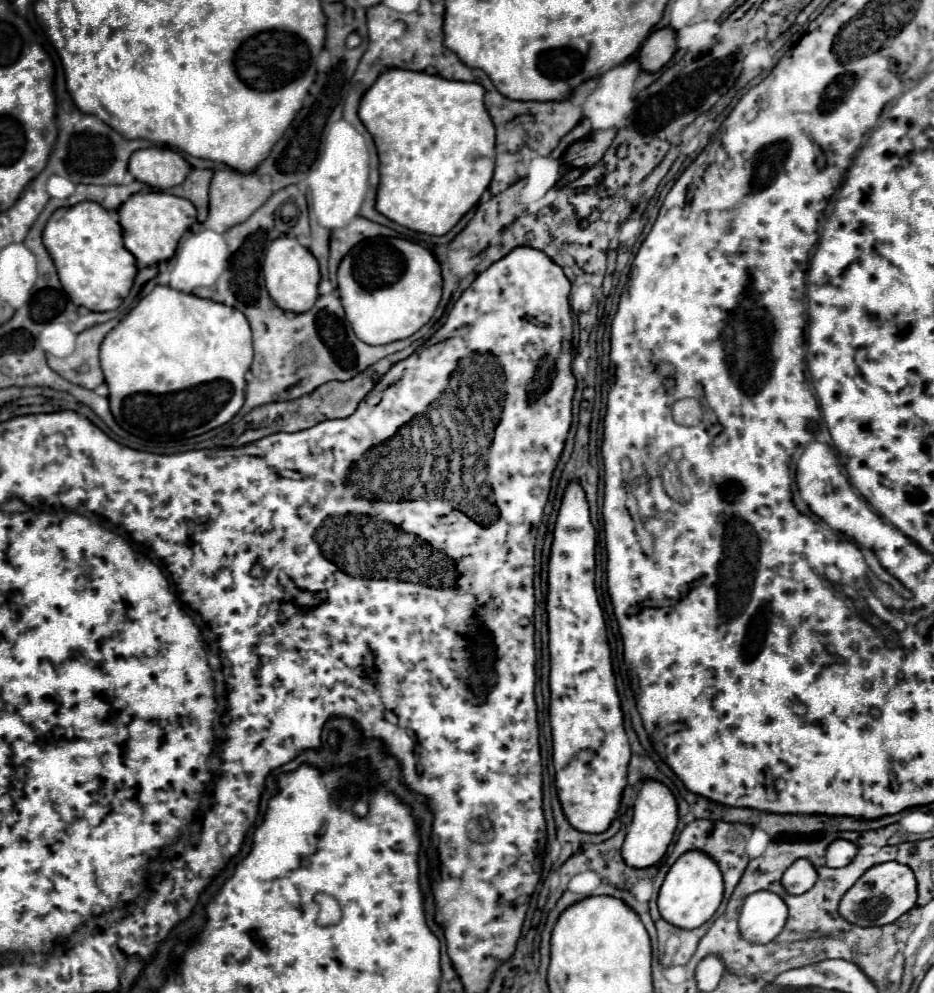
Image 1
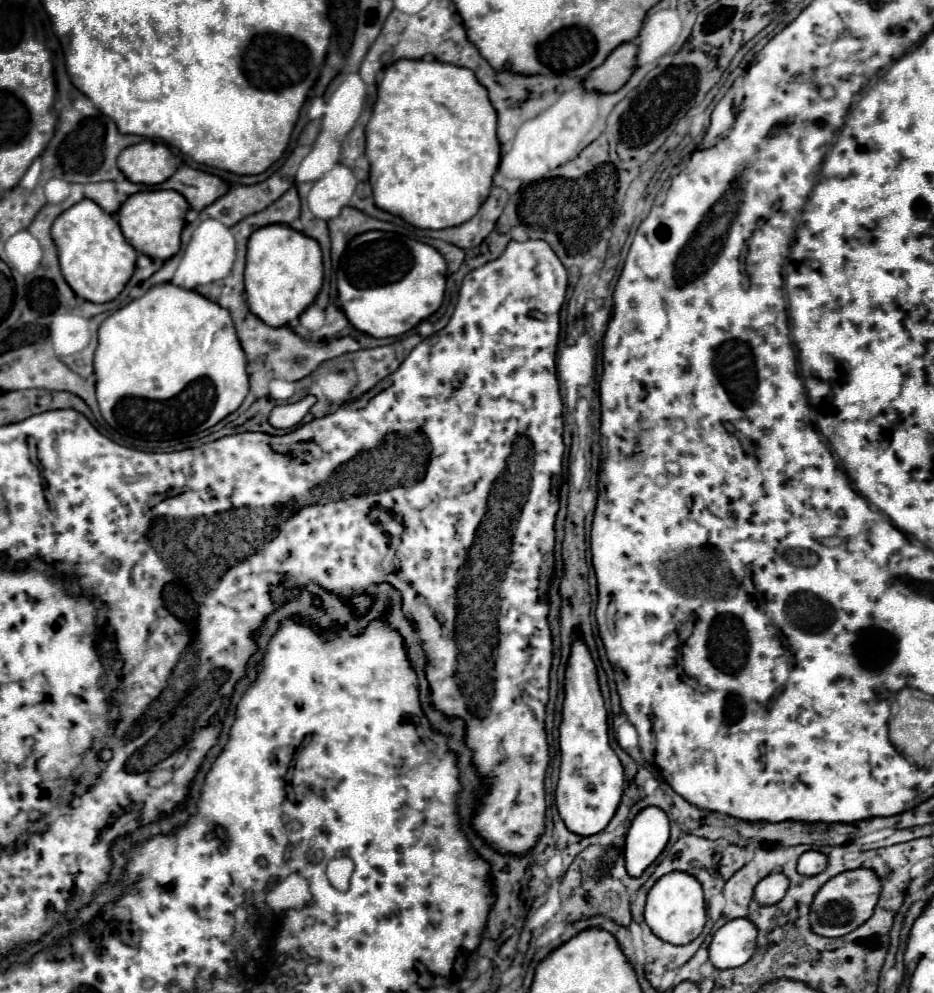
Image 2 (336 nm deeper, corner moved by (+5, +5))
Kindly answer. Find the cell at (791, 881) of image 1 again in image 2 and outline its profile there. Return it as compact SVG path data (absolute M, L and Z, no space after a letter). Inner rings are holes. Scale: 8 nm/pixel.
M782 872L770 874L764 880L760 880L758 886L754 888L754 900L760 906L772 906L784 898L786 890L788 890L788 878Z

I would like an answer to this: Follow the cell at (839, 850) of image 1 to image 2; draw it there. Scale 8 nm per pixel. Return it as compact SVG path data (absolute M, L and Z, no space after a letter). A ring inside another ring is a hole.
M808 850L798 860L798 872L802 876L816 876L816 874L820 874L826 868L826 862L828 860L826 860L824 854L820 854L816 850Z

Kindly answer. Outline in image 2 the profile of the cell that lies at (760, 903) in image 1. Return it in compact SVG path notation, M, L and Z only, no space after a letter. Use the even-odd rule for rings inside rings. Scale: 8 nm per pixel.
M730 920L710 942L710 964L718 970L738 968L746 964L756 948L756 928L750 920Z

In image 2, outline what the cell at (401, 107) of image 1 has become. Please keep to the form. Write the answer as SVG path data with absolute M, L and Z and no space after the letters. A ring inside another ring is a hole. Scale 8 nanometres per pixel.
M438 60L394 62L384 70L374 112L366 124L366 156L370 160L370 186L378 208L400 216L416 228L442 230L464 224L490 196L492 178L500 162L496 110L488 100L488 90L468 68Z

